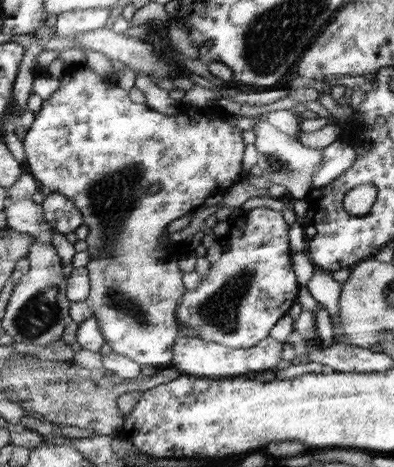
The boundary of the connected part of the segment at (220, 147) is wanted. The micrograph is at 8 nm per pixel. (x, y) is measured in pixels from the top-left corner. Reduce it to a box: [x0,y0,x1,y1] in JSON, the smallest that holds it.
[22,67,246,368]

